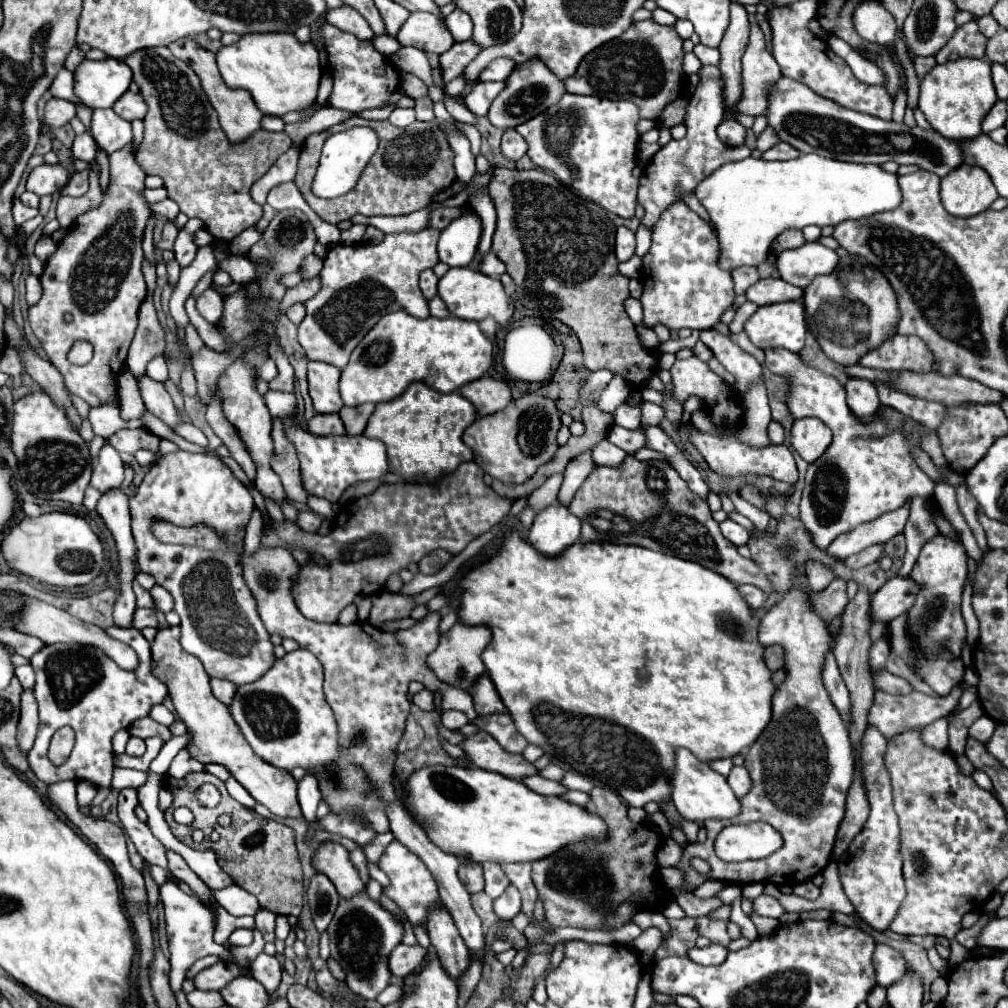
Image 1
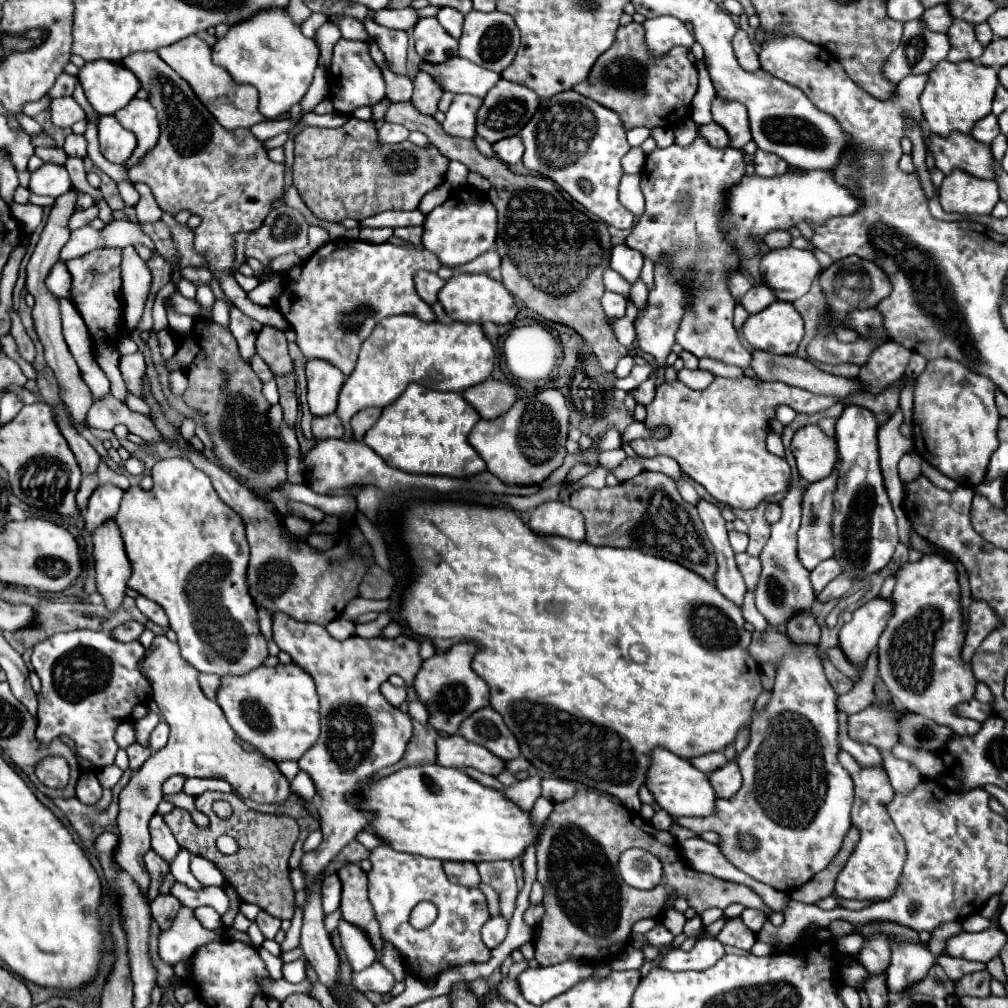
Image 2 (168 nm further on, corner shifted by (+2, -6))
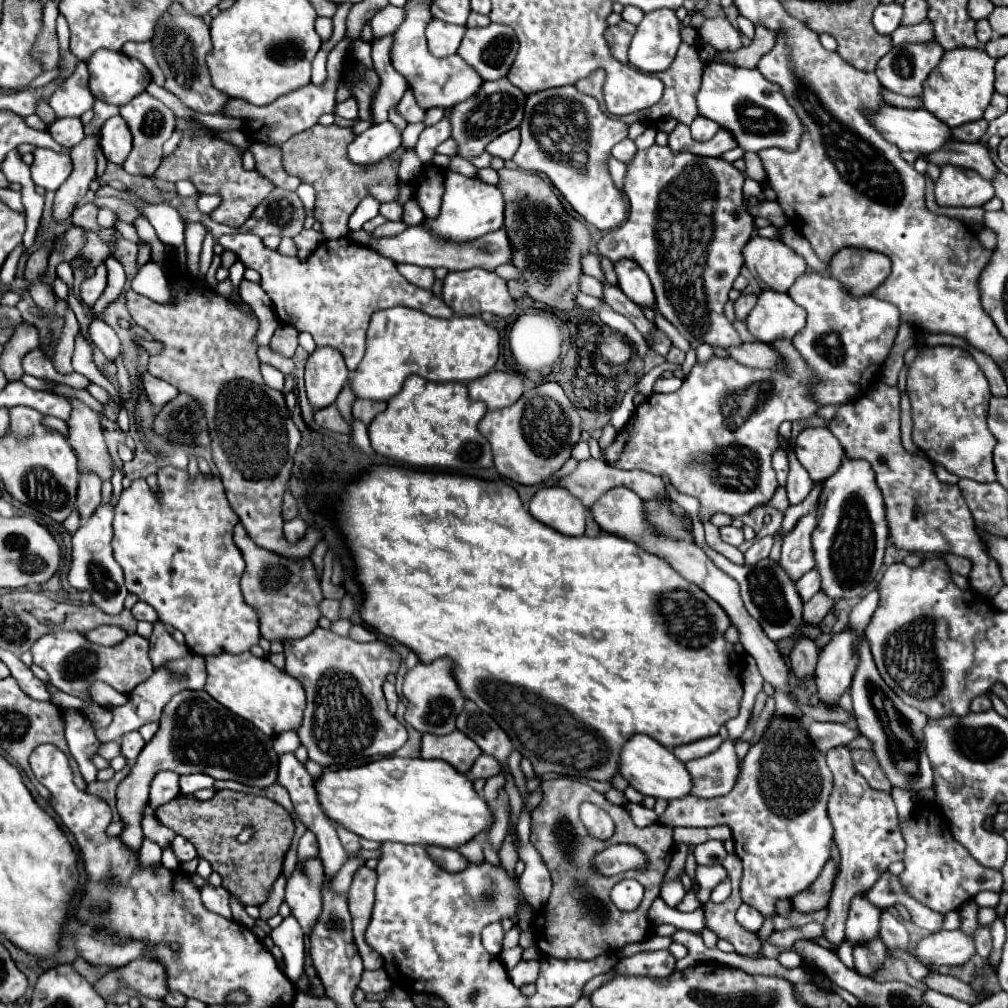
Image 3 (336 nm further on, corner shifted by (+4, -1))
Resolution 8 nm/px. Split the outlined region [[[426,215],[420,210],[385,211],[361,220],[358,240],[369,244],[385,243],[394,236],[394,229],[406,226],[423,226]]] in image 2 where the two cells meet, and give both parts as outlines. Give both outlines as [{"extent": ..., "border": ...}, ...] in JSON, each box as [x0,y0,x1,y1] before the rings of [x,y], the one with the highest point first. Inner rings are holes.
[{"extent":[359,210,426,229],"border":[[[420,210],[412,211],[385,211],[380,214],[375,214],[361,220],[359,228],[379,228],[390,227],[393,229],[406,226],[423,226],[426,221],[426,215],[422,214]]]},{"extent":[358,227,394,244],"border":[[[390,227],[362,228],[360,229],[358,240],[368,242],[369,244],[385,243],[394,236],[394,229]]]}]

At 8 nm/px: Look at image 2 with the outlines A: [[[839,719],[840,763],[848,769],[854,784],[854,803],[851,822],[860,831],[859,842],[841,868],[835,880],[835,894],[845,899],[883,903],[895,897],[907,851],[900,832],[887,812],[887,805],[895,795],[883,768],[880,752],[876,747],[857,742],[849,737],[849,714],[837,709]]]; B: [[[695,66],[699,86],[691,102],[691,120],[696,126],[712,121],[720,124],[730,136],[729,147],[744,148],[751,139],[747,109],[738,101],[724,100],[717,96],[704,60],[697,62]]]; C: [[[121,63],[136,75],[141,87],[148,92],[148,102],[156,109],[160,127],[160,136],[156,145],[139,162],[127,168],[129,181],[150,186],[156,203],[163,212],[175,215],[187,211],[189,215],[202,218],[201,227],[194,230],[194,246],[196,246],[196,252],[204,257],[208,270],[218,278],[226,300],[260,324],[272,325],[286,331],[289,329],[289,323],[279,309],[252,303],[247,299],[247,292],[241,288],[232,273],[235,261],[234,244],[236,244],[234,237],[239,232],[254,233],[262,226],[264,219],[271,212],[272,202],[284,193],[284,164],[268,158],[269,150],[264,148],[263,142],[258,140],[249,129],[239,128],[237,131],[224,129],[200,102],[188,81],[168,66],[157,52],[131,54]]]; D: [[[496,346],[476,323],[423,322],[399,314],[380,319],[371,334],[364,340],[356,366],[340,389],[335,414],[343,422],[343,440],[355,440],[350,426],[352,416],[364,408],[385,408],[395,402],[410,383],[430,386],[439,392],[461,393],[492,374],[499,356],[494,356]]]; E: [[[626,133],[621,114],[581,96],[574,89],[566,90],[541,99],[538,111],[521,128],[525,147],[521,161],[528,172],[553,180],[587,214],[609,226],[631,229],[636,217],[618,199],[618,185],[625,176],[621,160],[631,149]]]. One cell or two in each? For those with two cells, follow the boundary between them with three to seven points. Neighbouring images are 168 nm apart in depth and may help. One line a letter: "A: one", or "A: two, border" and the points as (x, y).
A: two, border (841, 751), (847, 751), (863, 765), (882, 765)
B: two, border (716, 95), (711, 99), (710, 104), (712, 120)
C: one
D: one
E: one

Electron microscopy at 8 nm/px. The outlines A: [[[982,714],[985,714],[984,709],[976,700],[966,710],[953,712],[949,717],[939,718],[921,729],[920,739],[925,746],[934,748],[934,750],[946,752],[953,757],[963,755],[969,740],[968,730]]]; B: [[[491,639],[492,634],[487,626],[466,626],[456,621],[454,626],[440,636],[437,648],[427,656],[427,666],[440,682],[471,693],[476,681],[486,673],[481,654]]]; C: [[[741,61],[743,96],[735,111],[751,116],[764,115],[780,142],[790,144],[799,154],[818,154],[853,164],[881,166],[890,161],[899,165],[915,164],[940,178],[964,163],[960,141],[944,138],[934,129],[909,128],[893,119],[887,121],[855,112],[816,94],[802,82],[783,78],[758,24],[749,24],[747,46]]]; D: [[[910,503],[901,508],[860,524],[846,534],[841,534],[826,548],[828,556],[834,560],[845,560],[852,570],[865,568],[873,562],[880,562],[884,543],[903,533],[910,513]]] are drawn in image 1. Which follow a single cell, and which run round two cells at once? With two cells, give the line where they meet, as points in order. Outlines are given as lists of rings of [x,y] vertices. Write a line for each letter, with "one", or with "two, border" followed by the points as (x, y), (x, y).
A: two, border (947, 717), (946, 734), (948, 748), (951, 753)
B: one
C: two, border (782, 78), (778, 78), (766, 90), (767, 105), (762, 112), (763, 114)
D: two, border (882, 545), (880, 543), (867, 545), (863, 549), (851, 554), (845, 560)

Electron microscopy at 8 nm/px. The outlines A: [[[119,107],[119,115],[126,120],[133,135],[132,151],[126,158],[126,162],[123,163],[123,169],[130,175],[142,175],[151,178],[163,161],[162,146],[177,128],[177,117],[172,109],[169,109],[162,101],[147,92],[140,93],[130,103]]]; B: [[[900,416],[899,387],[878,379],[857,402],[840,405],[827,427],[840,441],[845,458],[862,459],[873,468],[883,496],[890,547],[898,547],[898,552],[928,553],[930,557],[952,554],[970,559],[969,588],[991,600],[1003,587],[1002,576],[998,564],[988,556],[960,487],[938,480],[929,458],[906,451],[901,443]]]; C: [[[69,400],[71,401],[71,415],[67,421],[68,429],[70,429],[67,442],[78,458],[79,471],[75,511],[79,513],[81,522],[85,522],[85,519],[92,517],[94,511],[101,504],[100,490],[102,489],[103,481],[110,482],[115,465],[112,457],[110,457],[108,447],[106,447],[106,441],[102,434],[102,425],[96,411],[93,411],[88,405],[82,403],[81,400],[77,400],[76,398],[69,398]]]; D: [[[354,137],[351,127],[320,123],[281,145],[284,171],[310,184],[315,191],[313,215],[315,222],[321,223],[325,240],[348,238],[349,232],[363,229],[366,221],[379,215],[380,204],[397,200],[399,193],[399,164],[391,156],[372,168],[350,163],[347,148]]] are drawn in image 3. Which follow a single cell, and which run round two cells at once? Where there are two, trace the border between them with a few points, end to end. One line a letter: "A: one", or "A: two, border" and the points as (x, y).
A: one
B: one
C: two, border (79, 474), (88, 471), (93, 473), (102, 482)
D: two, border (381, 203), (371, 194), (368, 194), (349, 216), (349, 231)

